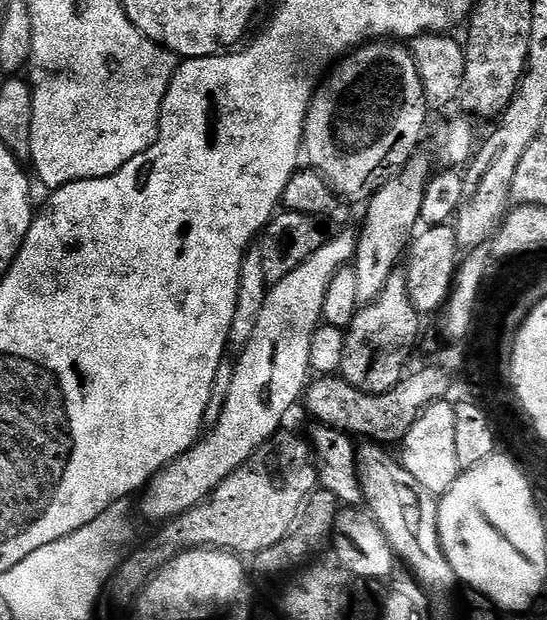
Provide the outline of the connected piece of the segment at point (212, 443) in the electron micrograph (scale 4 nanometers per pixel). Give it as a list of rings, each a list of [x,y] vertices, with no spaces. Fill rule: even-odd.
[[[338,235],[335,239],[327,238],[323,242],[320,249],[316,249],[316,253],[312,253],[312,257],[308,257],[300,266],[296,269],[292,269],[292,273],[288,273],[288,277],[284,277],[284,281],[273,284],[267,290],[266,300],[264,301],[264,309],[260,309],[260,317],[256,320],[256,330],[253,331],[252,337],[248,341],[246,348],[241,350],[240,355],[242,357],[236,361],[236,366],[234,368],[234,376],[232,377],[232,389],[228,392],[227,404],[223,409],[223,413],[220,414],[220,419],[217,421],[216,425],[209,428],[208,435],[203,434],[199,438],[198,442],[194,444],[190,450],[185,451],[181,457],[174,460],[169,467],[158,472],[149,483],[146,484],[144,490],[141,492],[140,498],[142,498],[142,511],[150,519],[162,519],[161,521],[169,521],[177,517],[177,515],[182,515],[188,509],[192,509],[196,504],[201,503],[202,500],[208,498],[210,494],[213,493],[223,481],[226,480],[230,474],[232,474],[237,467],[244,465],[251,459],[251,457],[256,454],[256,452],[261,449],[261,447],[270,440],[273,435],[277,435],[279,431],[283,430],[284,424],[282,423],[286,419],[286,414],[294,407],[294,402],[301,400],[303,398],[304,392],[311,382],[312,372],[310,370],[310,350],[312,349],[312,337],[314,336],[314,331],[322,323],[322,310],[324,309],[324,299],[328,293],[328,285],[332,285],[332,277],[336,277],[336,273],[342,267],[347,266],[354,258],[354,250],[356,248],[355,236],[350,235]]]

